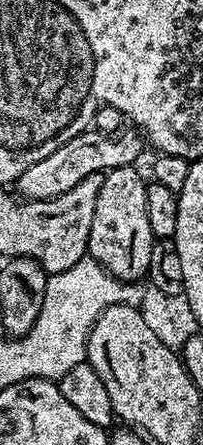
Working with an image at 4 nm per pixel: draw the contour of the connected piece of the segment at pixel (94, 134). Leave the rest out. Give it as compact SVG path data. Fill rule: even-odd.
M91 127L86 132L76 135L76 139L64 143L64 147L56 147L56 151L48 155L48 159L40 159L40 163L32 163L32 167L28 167L28 171L24 171L24 175L18 177L17 192L23 198L32 201L52 199L56 195L64 195L64 191L72 191L72 187L76 187L80 179L88 179L88 175L105 174L116 167L134 165L137 157L142 153L143 138L137 132L121 133L117 135L100 133Z

